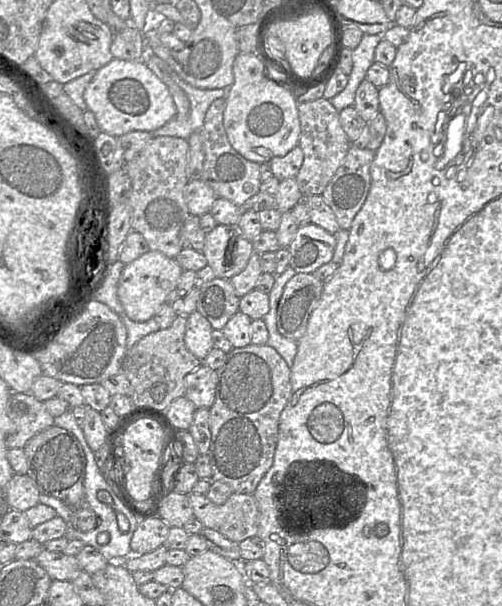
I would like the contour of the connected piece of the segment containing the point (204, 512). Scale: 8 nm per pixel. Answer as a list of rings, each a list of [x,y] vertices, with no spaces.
[[[191,493],[193,515],[205,528],[240,543],[258,534],[258,507],[253,494],[233,493],[225,503],[216,505],[206,495]]]

